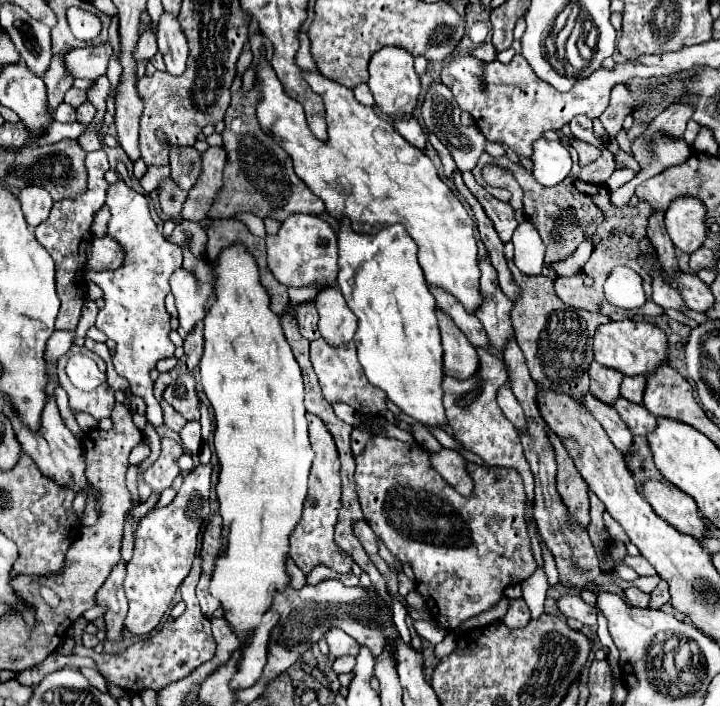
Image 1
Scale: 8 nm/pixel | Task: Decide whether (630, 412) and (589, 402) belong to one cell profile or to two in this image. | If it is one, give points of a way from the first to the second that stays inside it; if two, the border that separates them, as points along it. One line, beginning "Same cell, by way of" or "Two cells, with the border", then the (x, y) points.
Two cells, with the border (612, 405), (617, 410), (617, 413), (621, 416), (621, 419), (625, 422), (625, 425), (629, 428), (629, 431), (634, 436)

